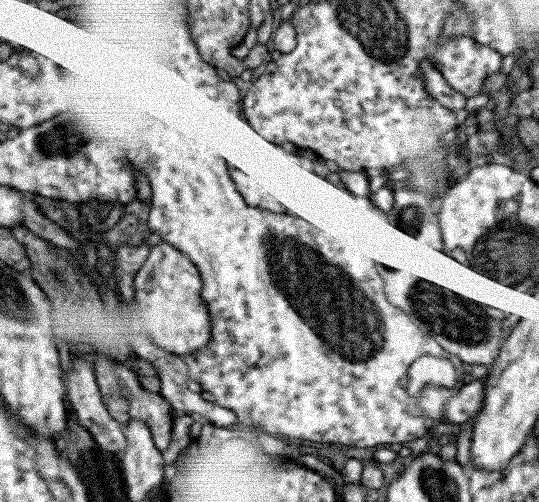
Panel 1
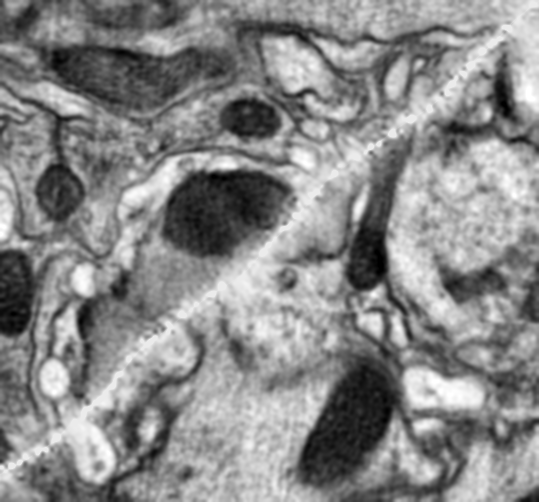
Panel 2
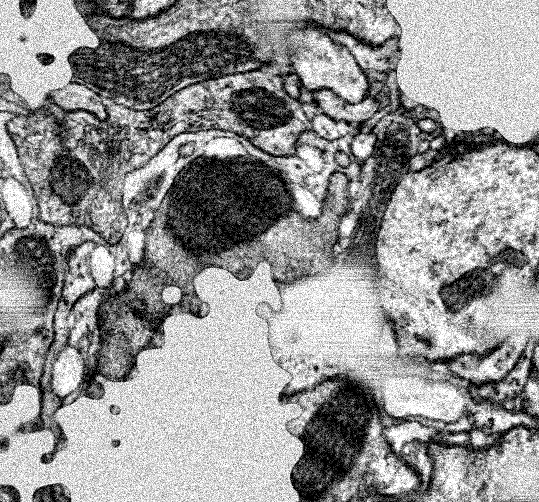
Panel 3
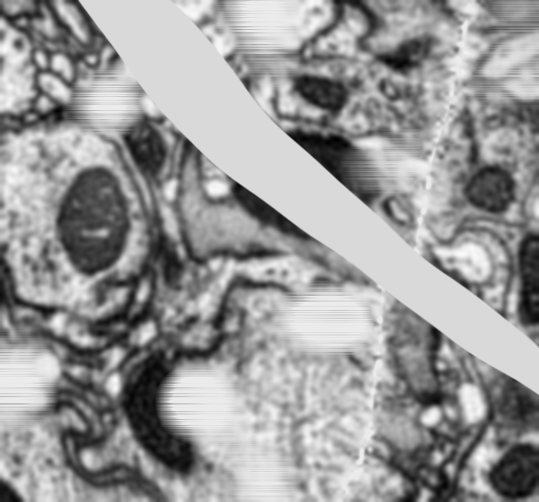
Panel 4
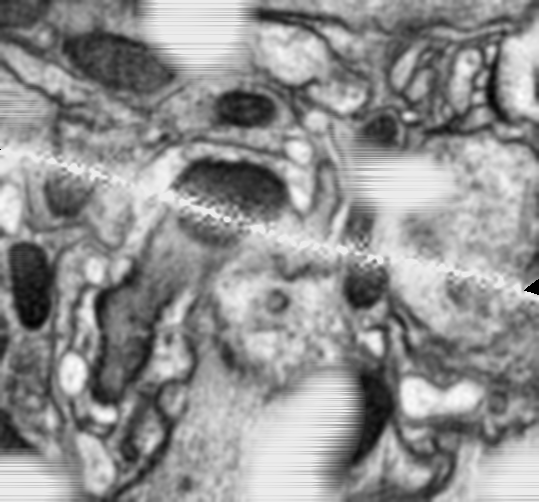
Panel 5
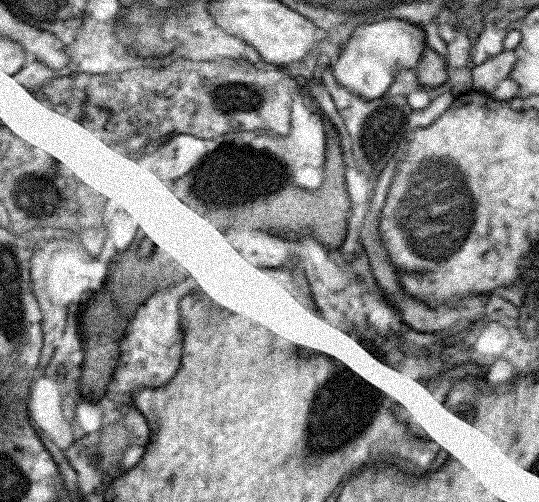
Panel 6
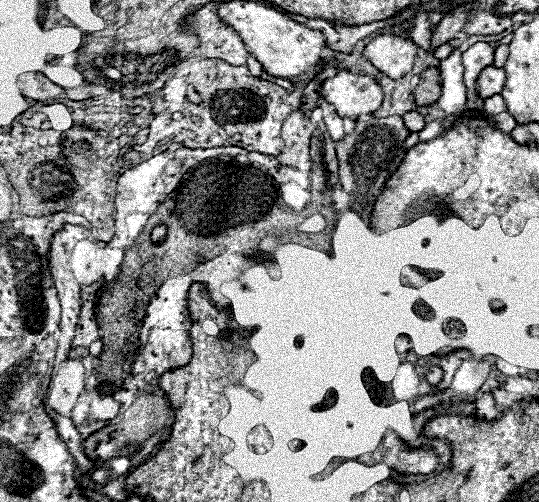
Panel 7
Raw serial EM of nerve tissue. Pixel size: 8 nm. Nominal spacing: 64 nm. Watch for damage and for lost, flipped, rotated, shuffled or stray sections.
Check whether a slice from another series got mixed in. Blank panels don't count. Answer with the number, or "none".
1

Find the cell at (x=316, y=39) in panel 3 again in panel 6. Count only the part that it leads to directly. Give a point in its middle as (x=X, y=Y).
(x=280, y=35)

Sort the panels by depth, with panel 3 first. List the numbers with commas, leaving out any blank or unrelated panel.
3, 2, 5, 7, 4, 6

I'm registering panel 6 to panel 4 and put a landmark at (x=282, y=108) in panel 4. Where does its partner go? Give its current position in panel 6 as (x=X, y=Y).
(x=284, y=129)

